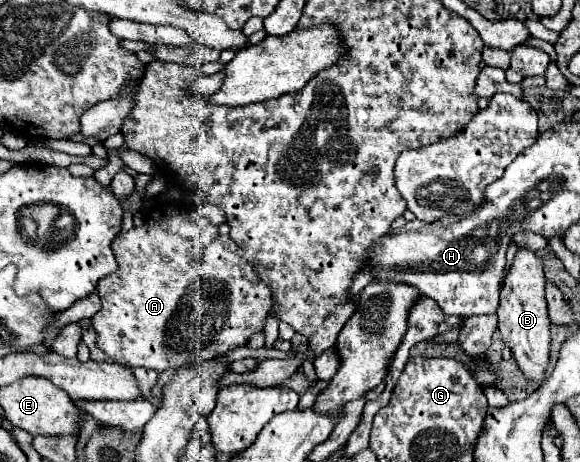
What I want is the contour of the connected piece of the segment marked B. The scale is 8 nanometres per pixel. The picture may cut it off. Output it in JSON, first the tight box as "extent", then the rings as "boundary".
{"extent":[498,247,550,385],"boundary":[[[518,247],[512,267],[504,277],[504,287],[500,293],[498,307],[498,329],[504,343],[512,349],[514,359],[522,373],[542,385],[546,381],[546,367],[550,361],[550,317],[544,297],[544,271],[542,259],[528,247]]]}

